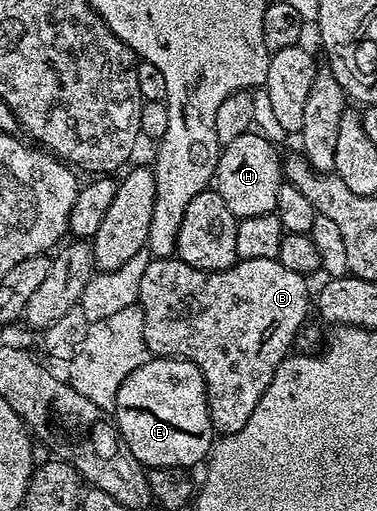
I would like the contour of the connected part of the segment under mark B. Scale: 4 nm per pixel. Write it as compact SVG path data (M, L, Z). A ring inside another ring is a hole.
M154 258L144 271L144 276L140 281L140 290L137 305L143 312L143 334L146 339L146 349L150 354L158 358L181 358L191 360L202 372L202 377L206 383L206 405L210 411L210 421L215 433L222 436L231 436L248 423L248 418L252 418L252 410L256 410L256 402L264 394L266 387L272 382L280 362L291 355L294 339L298 336L298 331L302 328L302 323L306 320L306 315L312 312L312 288L308 285L307 277L296 274L296 270L287 270L277 258L252 258L251 260L239 260L231 268L225 268L219 272L205 272L196 266L188 266L188 262L177 258Z

